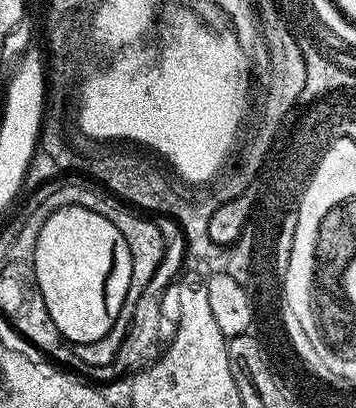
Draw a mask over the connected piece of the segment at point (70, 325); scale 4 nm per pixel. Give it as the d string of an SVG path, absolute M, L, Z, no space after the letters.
M70 204L56 208L42 225L34 247L33 265L37 287L42 291L42 299L46 299L46 311L50 311L50 319L54 319L54 327L65 342L73 346L94 343L110 331L126 300L131 271L130 248L110 219L86 205Z

